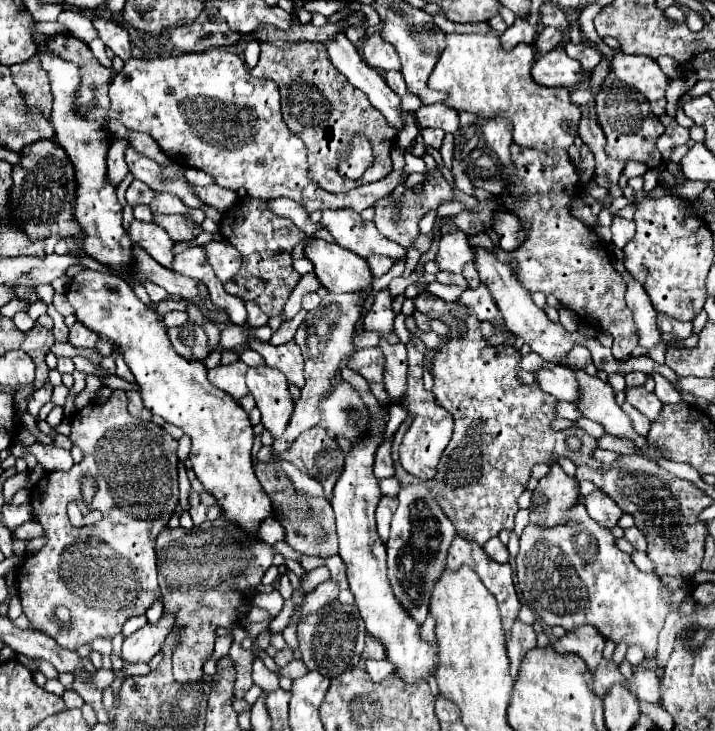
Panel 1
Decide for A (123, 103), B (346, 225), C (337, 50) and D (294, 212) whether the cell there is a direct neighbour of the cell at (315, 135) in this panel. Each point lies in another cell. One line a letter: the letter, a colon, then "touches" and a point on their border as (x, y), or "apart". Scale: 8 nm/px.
A: touches (305, 144)
B: apart
C: touches (358, 88)
D: apart

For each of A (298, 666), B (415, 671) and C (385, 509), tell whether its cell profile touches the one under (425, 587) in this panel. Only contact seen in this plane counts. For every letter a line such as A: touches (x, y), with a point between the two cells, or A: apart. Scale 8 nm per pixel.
A: apart
B: touches (393, 591)
C: touches (391, 520)

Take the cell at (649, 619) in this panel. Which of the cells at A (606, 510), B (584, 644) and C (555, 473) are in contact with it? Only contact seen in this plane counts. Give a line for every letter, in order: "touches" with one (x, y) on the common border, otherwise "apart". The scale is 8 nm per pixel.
A: touches (593, 518)
B: touches (590, 625)
C: touches (556, 524)

